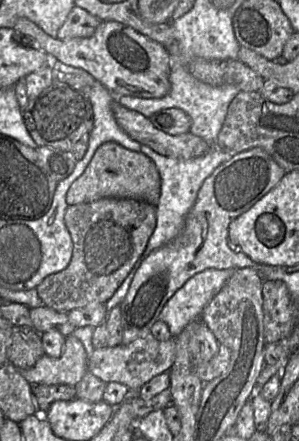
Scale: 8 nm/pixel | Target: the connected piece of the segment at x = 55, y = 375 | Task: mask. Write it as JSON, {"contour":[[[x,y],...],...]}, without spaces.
{"contour":[[[71,334],[65,337],[60,357],[43,354],[33,367],[19,371],[31,385],[75,386],[87,372],[87,362],[88,355],[82,343]]]}

